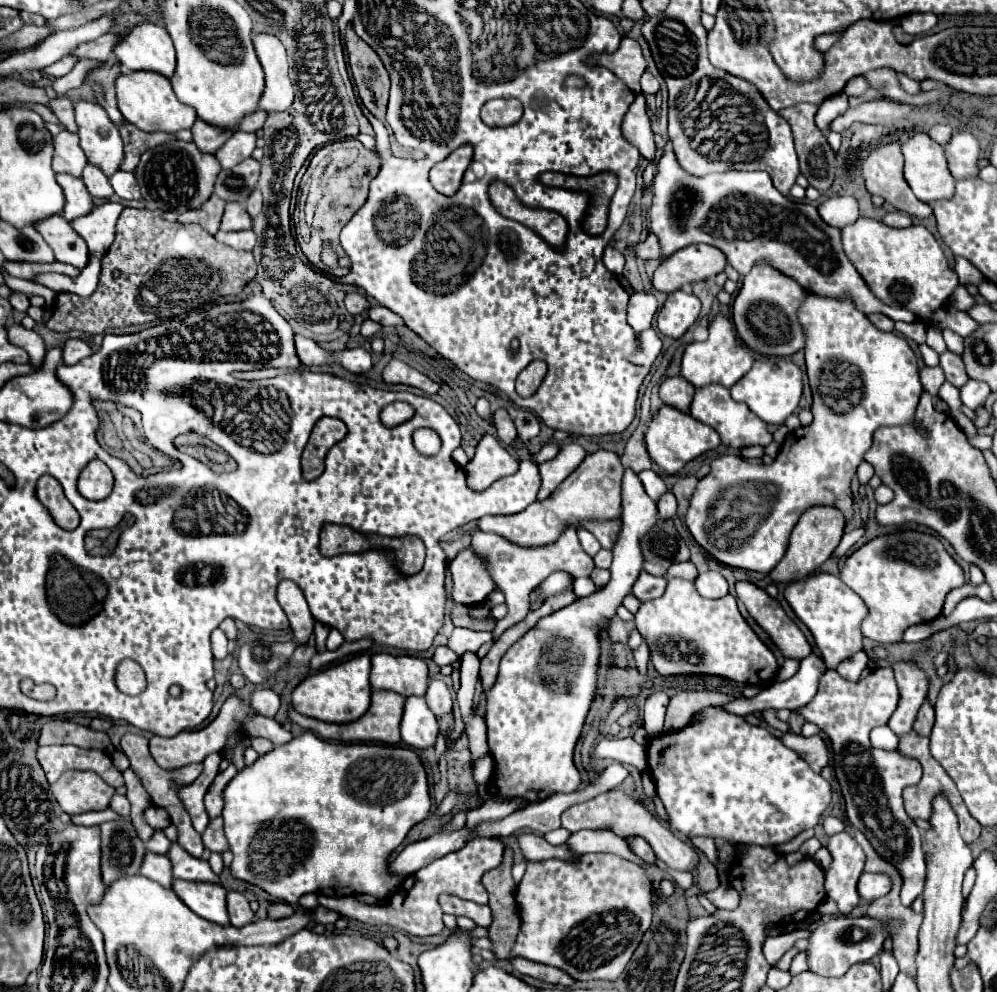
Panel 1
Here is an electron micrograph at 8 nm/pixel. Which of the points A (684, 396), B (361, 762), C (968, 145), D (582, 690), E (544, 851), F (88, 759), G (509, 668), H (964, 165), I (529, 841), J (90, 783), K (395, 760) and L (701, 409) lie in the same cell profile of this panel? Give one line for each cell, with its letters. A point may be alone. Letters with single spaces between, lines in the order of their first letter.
A
B K
C H
D G
E I
F
J
L

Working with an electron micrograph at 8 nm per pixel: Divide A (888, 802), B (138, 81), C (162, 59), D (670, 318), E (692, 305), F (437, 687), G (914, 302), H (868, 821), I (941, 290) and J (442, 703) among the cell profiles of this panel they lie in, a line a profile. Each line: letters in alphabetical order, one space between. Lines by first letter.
A H
B
C
D E
F J
G I

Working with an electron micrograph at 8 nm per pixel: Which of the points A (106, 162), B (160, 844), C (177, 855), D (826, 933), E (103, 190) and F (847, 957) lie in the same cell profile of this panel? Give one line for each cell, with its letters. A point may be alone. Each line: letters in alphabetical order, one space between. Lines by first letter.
A
B
C
D F
E

